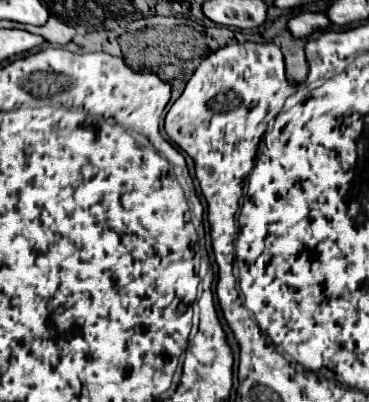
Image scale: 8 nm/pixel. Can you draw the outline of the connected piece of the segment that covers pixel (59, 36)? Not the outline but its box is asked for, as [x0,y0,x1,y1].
[22,17,76,45]

